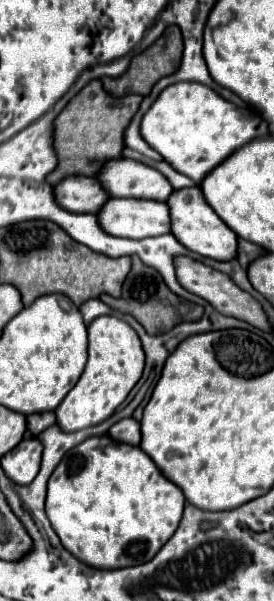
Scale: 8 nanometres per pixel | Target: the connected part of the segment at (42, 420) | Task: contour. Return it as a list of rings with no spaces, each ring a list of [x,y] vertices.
[[[43,412],[43,414],[31,414],[27,416],[27,430],[33,436],[39,436],[45,428],[55,424],[55,414],[53,412]]]

